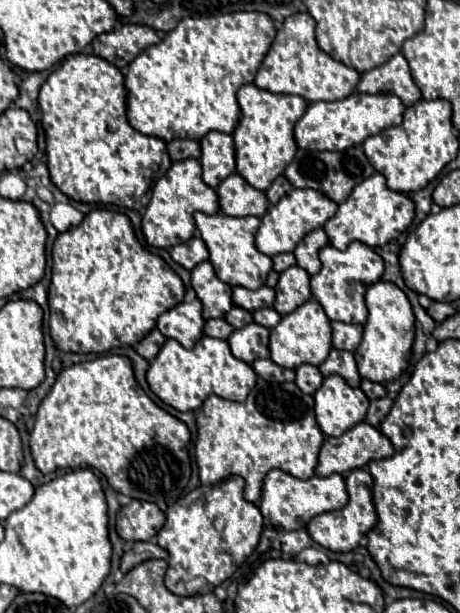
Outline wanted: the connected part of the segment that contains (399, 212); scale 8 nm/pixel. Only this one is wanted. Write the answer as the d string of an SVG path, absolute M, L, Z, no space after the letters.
M374 174L368 180L360 182L352 194L338 206L336 214L326 222L324 230L330 238L330 244L338 250L346 250L350 242L358 240L368 246L384 246L386 242L398 238L414 220L414 202L402 194L394 192L386 186L386 178L382 174Z

